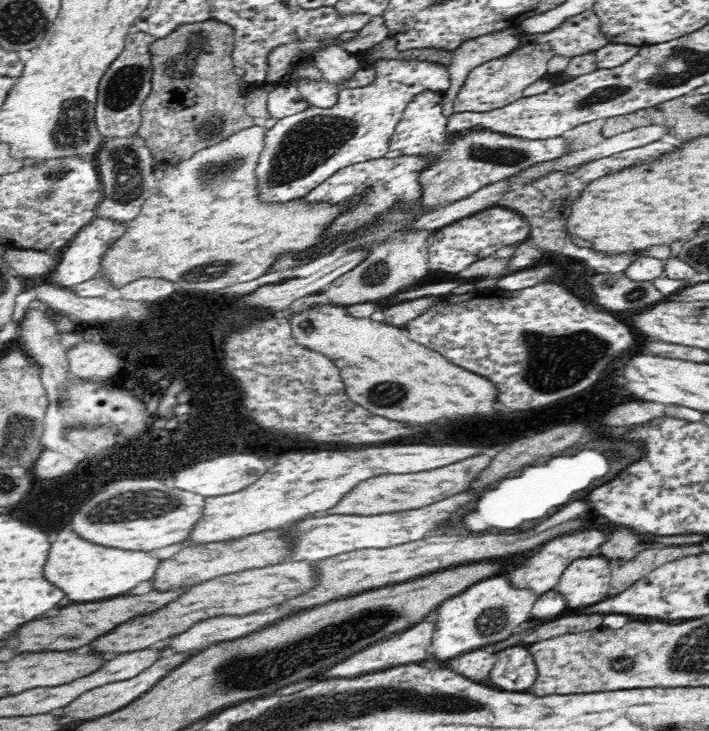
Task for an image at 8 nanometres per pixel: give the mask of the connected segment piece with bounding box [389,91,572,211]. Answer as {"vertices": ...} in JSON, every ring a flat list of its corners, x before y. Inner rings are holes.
{"vertices":[[424,91,416,95,404,109,402,118,396,125,389,143,390,151,402,151,402,156,421,156,421,158,425,156,429,160,428,167,430,169,425,169,420,174,419,181,423,192,421,204,426,211,436,211,444,204,462,200,462,198,478,192,480,188,516,177,536,164,554,161,572,153,572,146,564,137,526,140,507,134,488,132,480,128,469,129,467,133,456,132,456,134,451,134,447,131,448,117,444,116,443,113,443,95,444,92,438,91]]}

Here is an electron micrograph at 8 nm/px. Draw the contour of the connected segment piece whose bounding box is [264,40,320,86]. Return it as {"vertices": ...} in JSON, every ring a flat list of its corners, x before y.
{"vertices":[[318,40,294,41,290,44,280,44,280,46,272,48,272,52,268,56,268,70,266,70,264,82,276,86,288,84,293,68,292,58,298,52,307,52,310,55,312,52,316,52,316,48,320,48,320,41]]}

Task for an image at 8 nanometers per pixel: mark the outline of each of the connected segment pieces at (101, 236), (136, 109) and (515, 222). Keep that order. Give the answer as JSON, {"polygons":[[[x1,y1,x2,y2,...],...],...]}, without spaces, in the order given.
{"polygons":[[[99,216,94,218,90,224,81,228,70,244,62,250,60,263,48,274,48,283,62,288,71,288,97,276,101,270,103,254,126,232,128,225,129,222,116,222]],[[142,31,133,34,128,33,124,50,110,64,110,68,104,72,104,76,98,84,94,114,97,129,104,138,116,138,116,136,128,138,128,136,137,134,138,128,142,124,140,108,152,88,150,44,154,40,156,40,154,36]],[[494,207,480,211,434,231,433,244,428,247,428,267,431,271,458,274,478,259,488,257,502,247,523,243,528,235,528,221,510,209]]]}

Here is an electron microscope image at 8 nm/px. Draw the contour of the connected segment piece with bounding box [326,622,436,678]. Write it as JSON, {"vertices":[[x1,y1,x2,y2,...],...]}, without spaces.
{"vertices":[[422,622,422,624,416,624,412,626,410,630,390,638,390,640,384,640,380,644,374,644,354,656,350,656,348,660,336,664,334,668,330,668,326,674,332,676,332,678,352,678,352,676,360,676,360,674,368,674,372,670,384,670,384,668,392,668,396,664,416,664,420,660,426,660,426,658,432,658,431,653,428,652,430,642,432,642,432,632,436,632,436,622]]}

